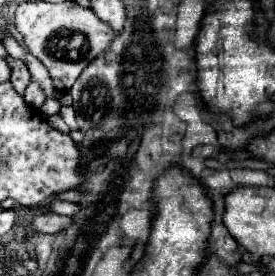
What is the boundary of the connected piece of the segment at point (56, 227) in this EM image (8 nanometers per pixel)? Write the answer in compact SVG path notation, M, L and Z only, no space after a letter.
M41 214L41 216L33 216L33 220L29 222L29 226L35 230L35 232L59 232L59 230L65 230L67 226L71 226L73 218L69 216L59 216L59 214Z

